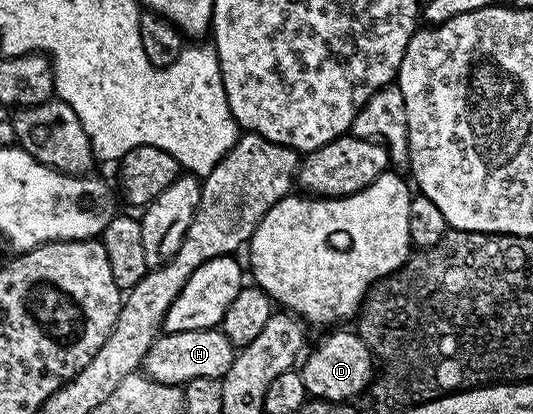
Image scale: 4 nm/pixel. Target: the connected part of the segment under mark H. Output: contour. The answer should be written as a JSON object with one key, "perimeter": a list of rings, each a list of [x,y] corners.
{"perimeter":[[[219,327],[206,330],[182,330],[181,332],[164,332],[157,335],[152,348],[146,354],[142,365],[143,375],[154,382],[183,386],[194,378],[220,380],[234,362],[237,349],[233,348],[230,338]]]}

